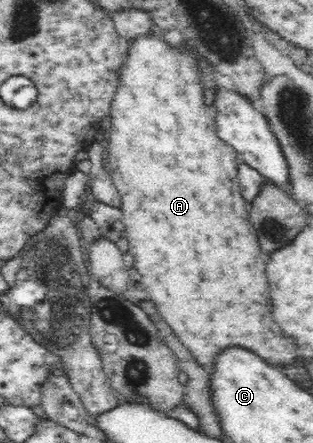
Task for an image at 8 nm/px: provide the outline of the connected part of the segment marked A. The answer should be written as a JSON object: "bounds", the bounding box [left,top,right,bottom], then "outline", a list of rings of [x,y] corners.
{"bounds":[103,33,296,372],"outline":[[[148,33],[148,35],[138,35],[128,43],[128,51],[126,51],[125,61],[122,63],[122,75],[118,79],[118,95],[114,95],[114,103],[110,109],[112,115],[112,129],[110,129],[110,141],[106,147],[106,163],[103,167],[110,173],[114,185],[120,189],[122,195],[122,211],[124,211],[124,225],[126,225],[126,237],[128,237],[128,245],[130,245],[130,255],[134,258],[133,268],[136,267],[142,275],[142,287],[150,299],[156,303],[160,315],[164,317],[164,321],[174,329],[174,337],[182,341],[184,347],[188,347],[188,351],[195,357],[195,361],[204,366],[209,372],[210,365],[214,363],[214,357],[230,347],[244,347],[254,351],[256,355],[260,355],[262,359],[266,359],[272,365],[282,365],[282,363],[292,363],[296,357],[296,347],[294,341],[286,335],[282,335],[280,327],[274,323],[272,319],[272,305],[270,305],[270,297],[268,297],[268,279],[264,273],[264,253],[258,245],[258,237],[254,233],[254,227],[248,219],[248,209],[251,208],[251,202],[244,201],[240,195],[240,187],[236,183],[236,157],[234,148],[226,143],[222,143],[216,137],[214,131],[214,123],[210,123],[210,107],[206,107],[204,100],[204,87],[200,81],[200,71],[198,71],[198,61],[192,55],[188,55],[182,49],[170,47],[164,41],[158,41],[156,35]]]}

